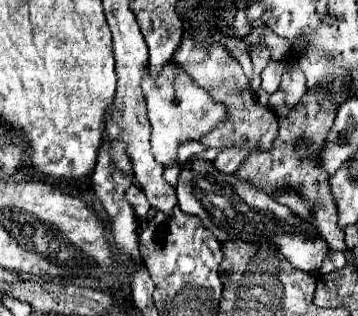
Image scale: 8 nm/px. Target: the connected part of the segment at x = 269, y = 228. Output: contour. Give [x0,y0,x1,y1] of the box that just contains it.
[177,161,329,271]

